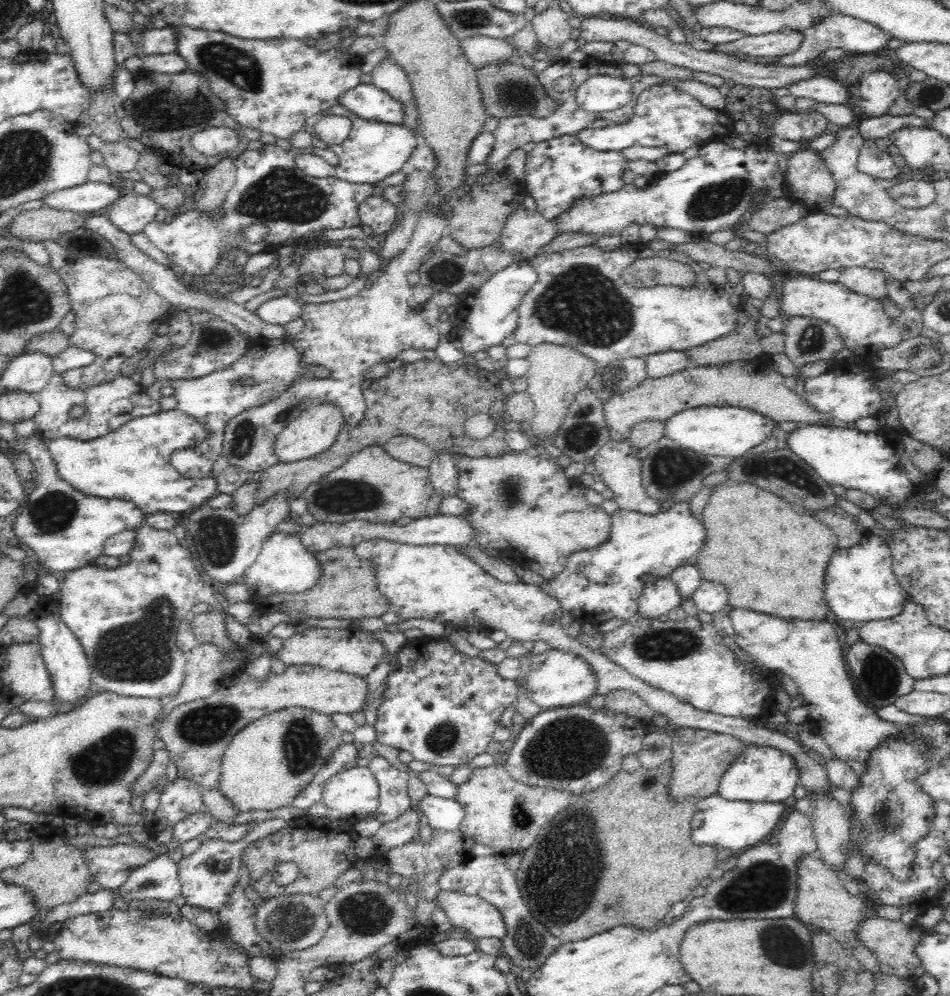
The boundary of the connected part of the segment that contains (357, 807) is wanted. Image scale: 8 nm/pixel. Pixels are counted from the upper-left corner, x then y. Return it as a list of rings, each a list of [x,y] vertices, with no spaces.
[[[368,766],[344,768],[324,782],[321,801],[341,817],[370,817],[379,806],[378,781]]]

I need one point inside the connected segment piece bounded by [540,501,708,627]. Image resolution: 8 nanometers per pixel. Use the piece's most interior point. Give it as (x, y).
(598, 584)

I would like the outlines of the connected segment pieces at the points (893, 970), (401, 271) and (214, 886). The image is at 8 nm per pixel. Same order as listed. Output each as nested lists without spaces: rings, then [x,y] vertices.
[[[868,915],[866,920],[862,920],[860,926],[856,928],[856,937],[875,954],[880,971],[905,979],[915,979],[923,973],[922,963],[918,959],[918,955],[914,953],[914,948],[920,942],[922,936],[923,931],[915,925],[907,925],[900,919],[893,921],[871,915]]]
[[[442,207],[440,208],[439,212],[432,212],[432,210],[428,210],[420,214],[416,228],[414,229],[414,232],[412,234],[412,238],[410,238],[408,246],[404,248],[404,252],[402,252],[400,256],[396,256],[396,258],[391,259],[386,265],[384,265],[384,267],[382,268],[383,272],[381,276],[373,282],[370,288],[363,287],[363,289],[356,295],[356,298],[348,297],[322,303],[304,303],[301,306],[301,318],[305,323],[304,330],[302,330],[300,334],[291,336],[291,338],[288,339],[288,341],[290,341],[290,343],[292,343],[294,347],[300,349],[300,355],[302,355],[302,363],[308,363],[308,365],[320,365],[321,367],[328,369],[329,374],[324,378],[307,378],[307,376],[300,376],[298,380],[292,380],[292,384],[288,386],[288,390],[286,390],[286,392],[280,392],[280,396],[276,396],[274,400],[268,400],[266,404],[260,404],[259,407],[250,408],[247,411],[241,412],[240,414],[238,414],[238,416],[232,417],[228,421],[228,424],[226,424],[226,428],[224,428],[223,440],[223,455],[228,459],[230,465],[240,466],[240,468],[242,468],[242,471],[248,471],[250,474],[253,474],[255,472],[262,472],[262,470],[265,471],[267,468],[274,466],[274,464],[279,462],[276,453],[274,453],[274,442],[276,442],[276,436],[280,434],[280,431],[282,430],[282,428],[284,428],[284,426],[286,426],[286,424],[288,424],[288,422],[291,422],[297,416],[300,416],[301,412],[308,410],[310,407],[313,407],[314,405],[332,403],[340,407],[340,409],[342,409],[342,415],[344,415],[344,422],[350,423],[351,425],[358,424],[364,418],[367,409],[365,398],[363,395],[363,387],[367,384],[367,379],[364,378],[364,375],[368,368],[378,363],[386,363],[389,360],[394,360],[396,356],[398,356],[398,354],[402,352],[402,350],[435,350],[435,348],[438,346],[440,342],[441,333],[439,332],[438,328],[430,326],[426,319],[422,317],[422,312],[418,310],[418,308],[420,308],[420,303],[416,302],[416,300],[414,299],[412,285],[409,284],[409,281],[408,279],[406,279],[406,276],[409,272],[417,271],[419,269],[419,266],[422,264],[422,260],[424,260],[424,257],[426,257],[433,249],[436,249],[438,240],[440,240],[440,238],[447,233],[445,231],[445,224],[447,220],[440,213],[441,211]]]
[[[281,818],[256,822],[251,826],[240,842],[224,842],[223,840],[206,839],[201,846],[179,862],[177,862],[181,894],[185,897],[185,904],[218,912],[231,895],[231,890],[238,884],[238,870],[243,865],[241,858],[243,850],[256,839],[268,836],[286,828],[293,822]]]

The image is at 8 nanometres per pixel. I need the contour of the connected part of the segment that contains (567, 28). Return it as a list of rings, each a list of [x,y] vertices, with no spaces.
[[[554,4],[535,15],[531,22],[537,41],[547,50],[561,47],[570,39],[573,30],[568,21],[571,16],[572,13],[566,13]]]

